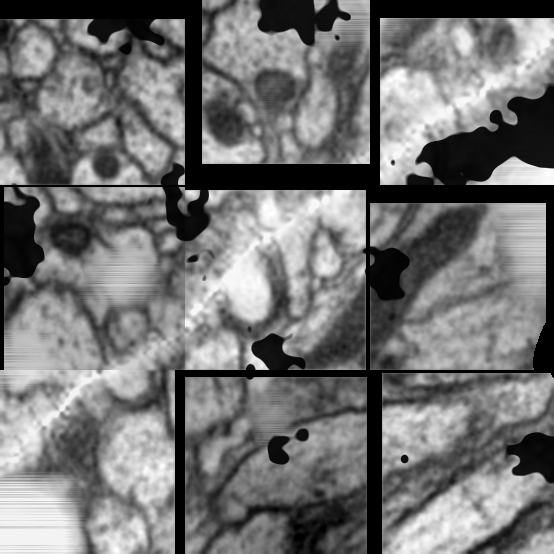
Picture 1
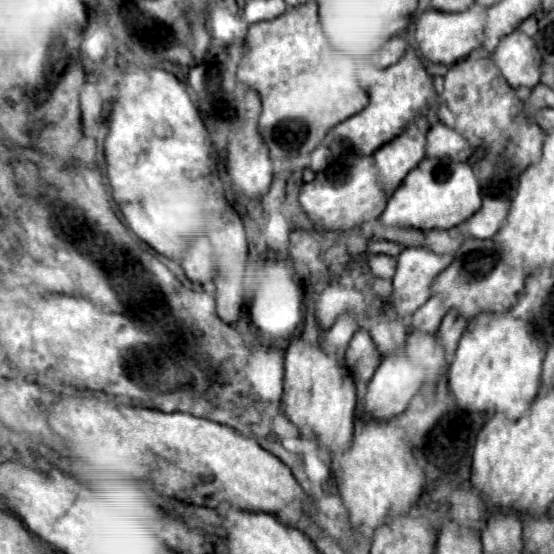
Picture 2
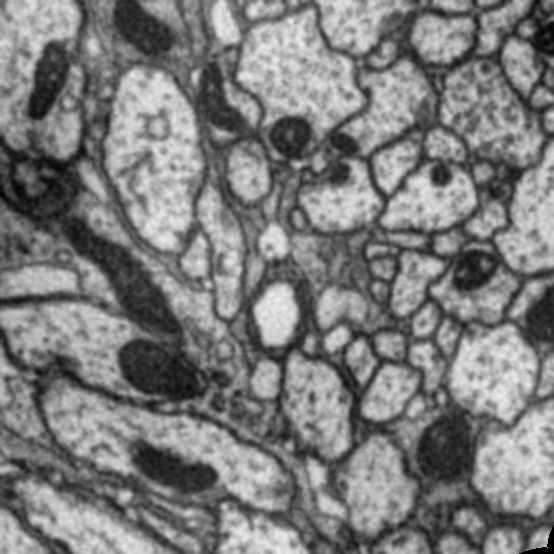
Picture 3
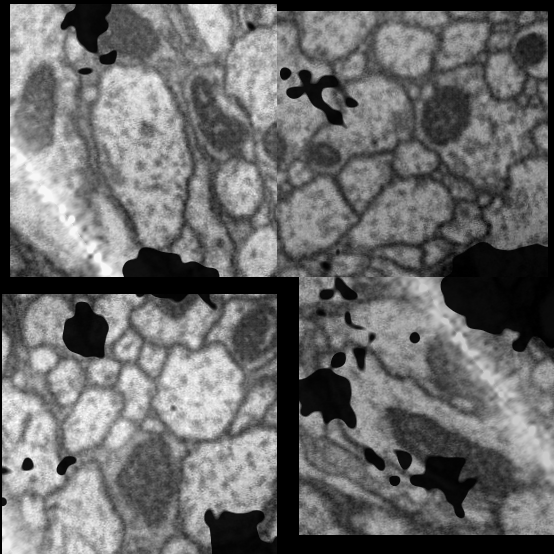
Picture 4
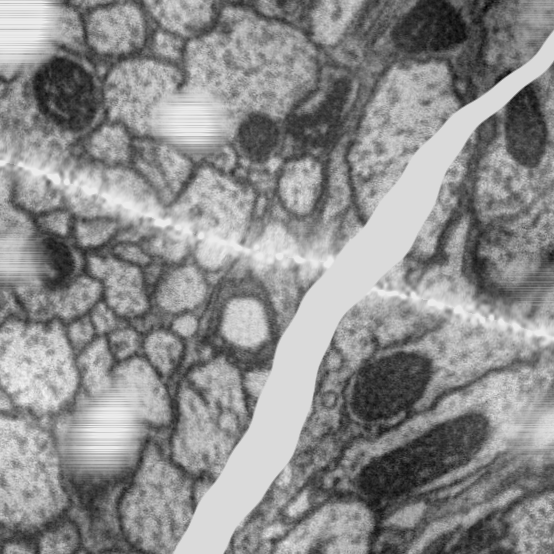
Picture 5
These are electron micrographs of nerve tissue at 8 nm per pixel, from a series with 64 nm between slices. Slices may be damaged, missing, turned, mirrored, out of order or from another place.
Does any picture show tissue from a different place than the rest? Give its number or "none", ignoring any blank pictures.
none

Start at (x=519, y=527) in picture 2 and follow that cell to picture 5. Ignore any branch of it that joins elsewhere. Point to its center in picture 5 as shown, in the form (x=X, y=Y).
(x=23, y=553)

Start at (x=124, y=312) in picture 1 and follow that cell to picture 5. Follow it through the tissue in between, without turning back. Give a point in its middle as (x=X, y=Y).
(x=94, y=364)

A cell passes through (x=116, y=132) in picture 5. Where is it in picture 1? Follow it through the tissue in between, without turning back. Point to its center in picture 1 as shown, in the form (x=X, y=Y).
(x=102, y=134)

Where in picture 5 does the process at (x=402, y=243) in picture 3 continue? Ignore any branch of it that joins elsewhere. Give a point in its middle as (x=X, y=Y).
(x=91, y=235)

